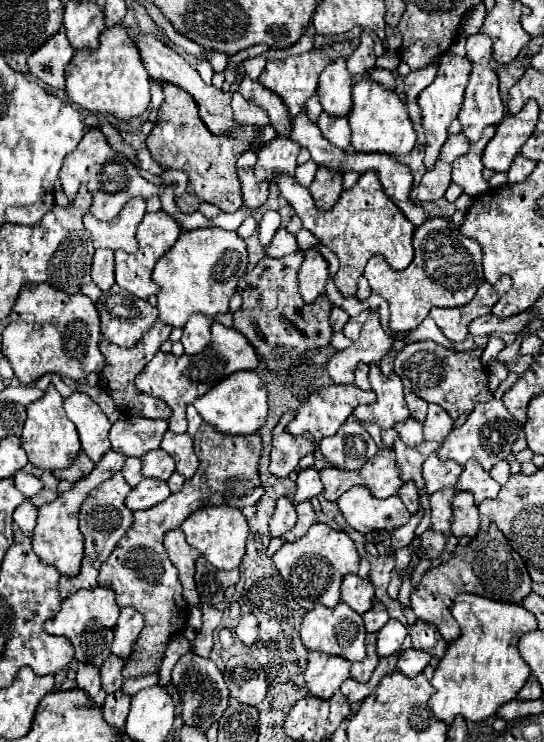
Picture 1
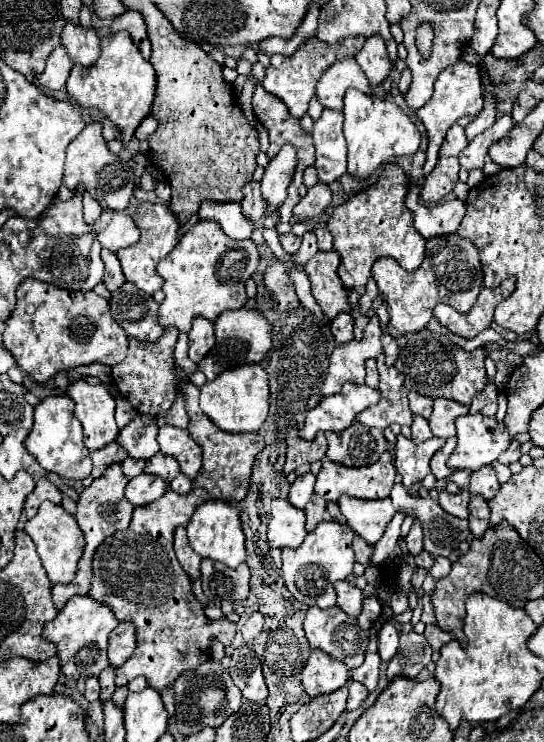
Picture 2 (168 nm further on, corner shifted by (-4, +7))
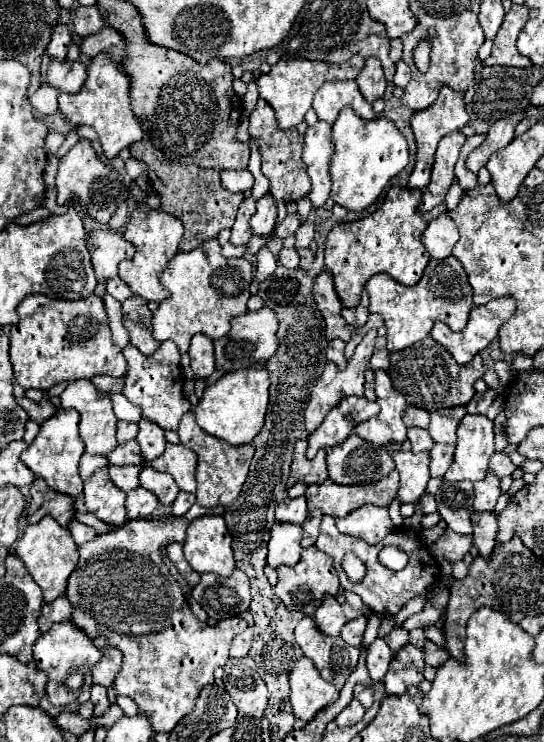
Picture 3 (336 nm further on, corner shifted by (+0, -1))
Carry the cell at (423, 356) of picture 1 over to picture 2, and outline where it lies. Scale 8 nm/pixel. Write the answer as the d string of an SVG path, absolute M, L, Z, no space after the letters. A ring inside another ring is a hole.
M422 329L406 337L406 345L400 349L394 367L404 375L406 389L432 399L446 397L462 405L470 405L474 395L482 391L486 385L486 371L484 371L486 357L488 353L484 347L478 347L474 351L464 351L462 347L450 343L448 339L438 337L438 333L430 329ZM432 383L440 383L440 385L432 385Z

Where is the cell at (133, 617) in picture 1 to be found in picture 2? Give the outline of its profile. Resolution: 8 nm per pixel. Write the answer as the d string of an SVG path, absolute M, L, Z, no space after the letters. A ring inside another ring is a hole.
M124 621L114 629L114 633L108 639L108 663L112 667L120 667L132 655L134 647L136 647L134 625L130 621Z

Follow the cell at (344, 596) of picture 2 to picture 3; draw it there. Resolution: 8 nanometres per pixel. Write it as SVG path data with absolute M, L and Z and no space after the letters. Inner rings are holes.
M330 595L322 601L314 619L316 619L320 631L326 631L326 635L340 635L344 623L348 621L342 605L336 601L336 597L330 597Z

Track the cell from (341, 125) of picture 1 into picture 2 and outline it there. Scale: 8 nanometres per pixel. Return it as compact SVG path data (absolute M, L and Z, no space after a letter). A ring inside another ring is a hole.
M324 109L322 117L314 123L316 147L316 173L320 183L338 181L346 173L346 141L342 135L344 115Z

